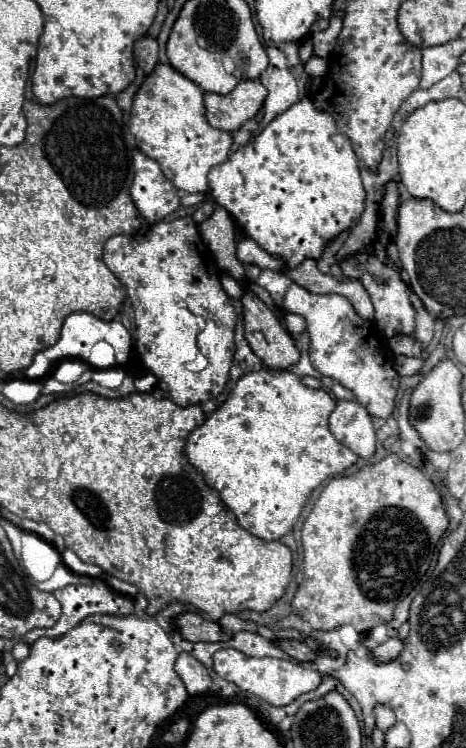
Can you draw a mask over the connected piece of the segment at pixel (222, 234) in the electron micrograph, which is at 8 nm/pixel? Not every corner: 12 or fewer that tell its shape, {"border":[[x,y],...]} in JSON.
{"border":[[222,206],[198,226],[218,268],[246,284],[236,228]]}

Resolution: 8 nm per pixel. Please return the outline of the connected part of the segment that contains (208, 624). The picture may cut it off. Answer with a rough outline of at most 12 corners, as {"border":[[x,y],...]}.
{"border":[[192,612],[174,624],[190,642],[224,642],[218,622]]}

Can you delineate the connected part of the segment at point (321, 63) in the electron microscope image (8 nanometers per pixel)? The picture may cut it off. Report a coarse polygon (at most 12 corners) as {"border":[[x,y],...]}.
{"border":[[312,56],[304,70],[308,76],[326,74],[328,62]]}

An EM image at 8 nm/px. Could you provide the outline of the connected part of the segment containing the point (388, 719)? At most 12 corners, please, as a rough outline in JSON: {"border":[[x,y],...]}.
{"border":[[376,706],[376,728],[386,732],[396,724],[388,706]]}

